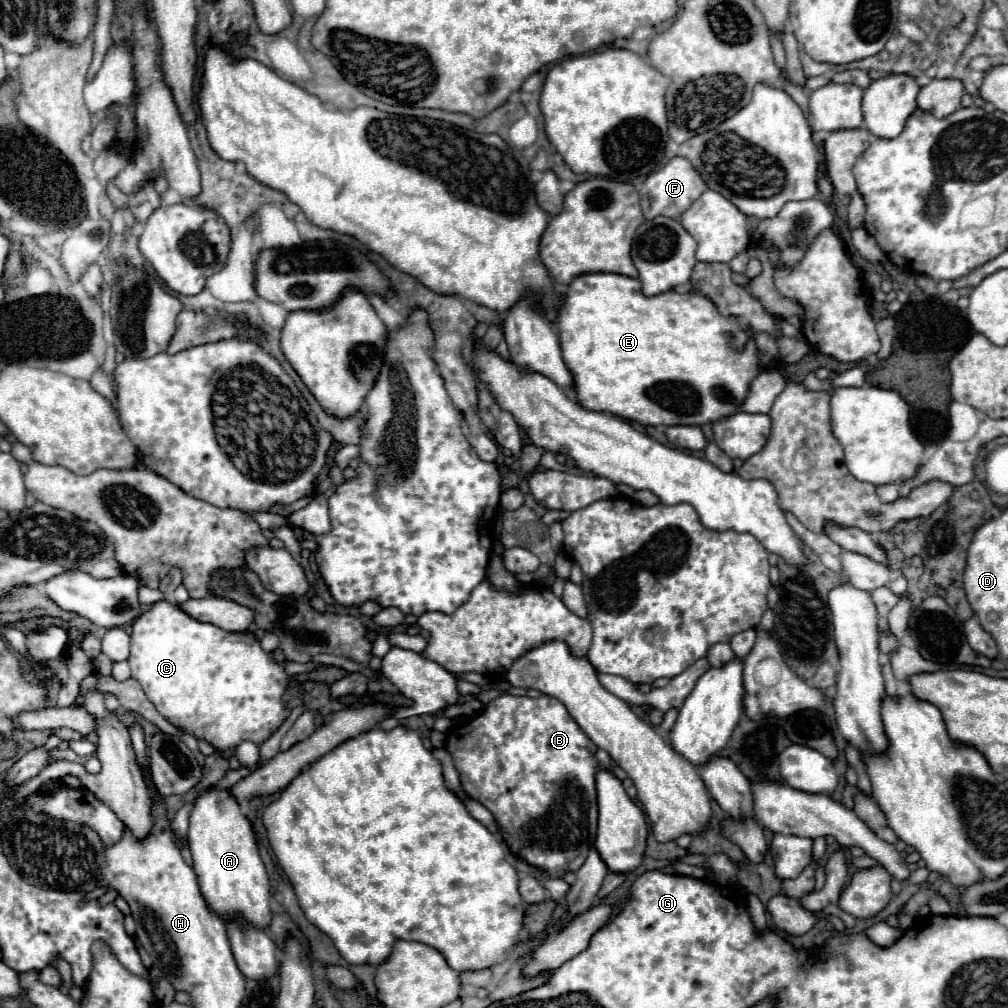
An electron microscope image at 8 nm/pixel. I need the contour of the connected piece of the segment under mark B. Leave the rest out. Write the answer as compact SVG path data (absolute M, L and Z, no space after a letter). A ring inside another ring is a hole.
M499 695L463 727L451 731L447 739L445 749L451 753L457 771L461 773L463 789L471 799L477 799L493 813L511 853L549 877L563 877L567 871L577 871L583 865L597 831L595 775L601 765L595 757L597 745L581 731L561 701L547 695L537 699Z

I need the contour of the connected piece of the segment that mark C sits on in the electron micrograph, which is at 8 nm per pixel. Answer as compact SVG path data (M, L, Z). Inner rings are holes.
M159 601L137 617L127 663L131 677L141 683L163 717L197 739L209 741L225 759L233 757L243 741L265 743L289 715L283 703L289 675L283 663L261 649L255 631L231 633L193 621L169 601Z

